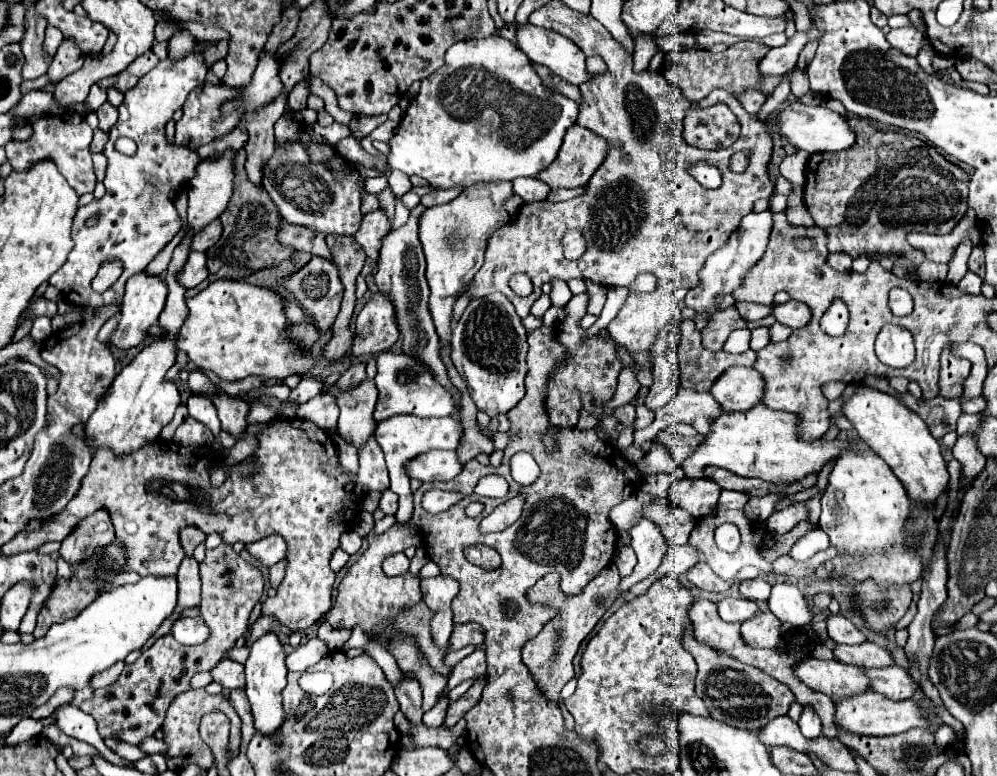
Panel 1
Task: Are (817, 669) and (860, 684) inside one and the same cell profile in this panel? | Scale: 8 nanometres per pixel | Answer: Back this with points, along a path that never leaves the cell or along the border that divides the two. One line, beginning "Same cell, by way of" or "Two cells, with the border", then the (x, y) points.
Same cell, by way of (839, 676)

